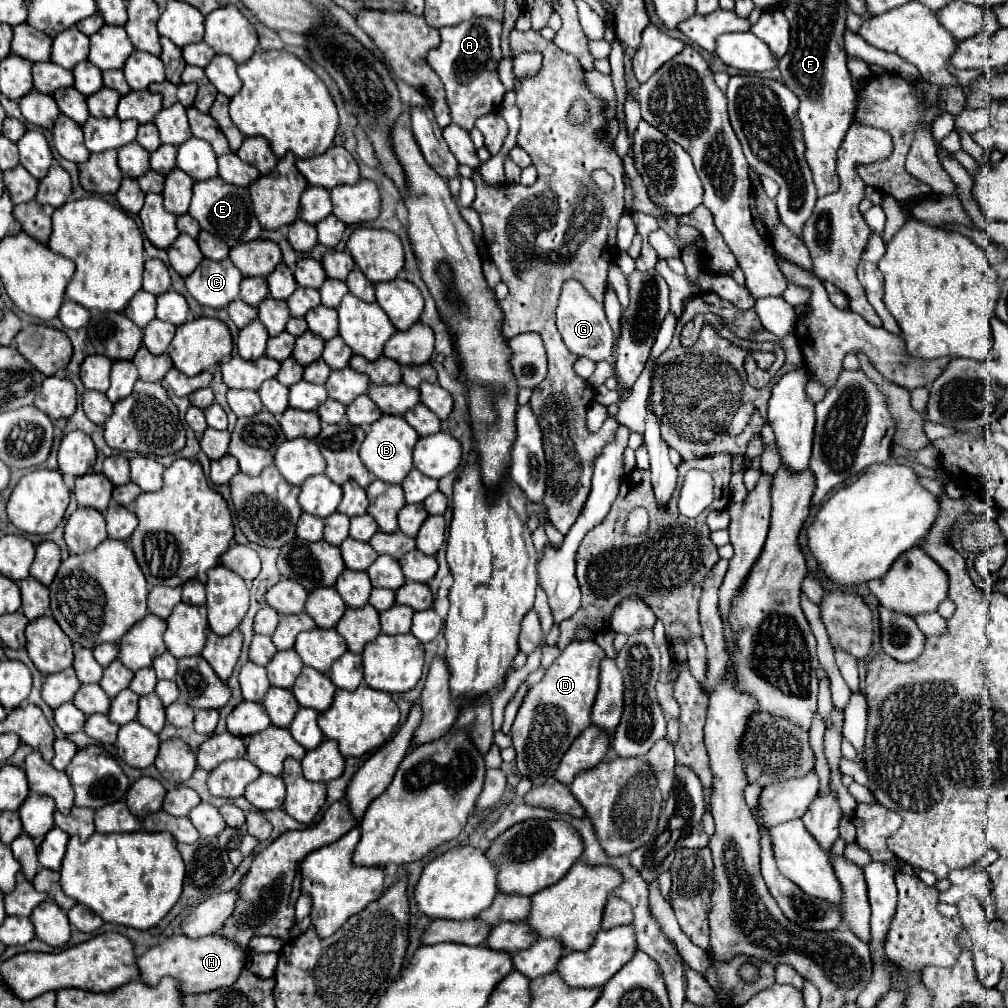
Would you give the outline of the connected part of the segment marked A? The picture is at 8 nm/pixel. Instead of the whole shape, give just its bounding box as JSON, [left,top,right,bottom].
[427,17,505,131]

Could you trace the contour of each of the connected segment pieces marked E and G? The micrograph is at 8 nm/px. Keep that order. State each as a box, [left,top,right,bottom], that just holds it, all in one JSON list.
[[189,177,261,247],[556,281,615,361]]

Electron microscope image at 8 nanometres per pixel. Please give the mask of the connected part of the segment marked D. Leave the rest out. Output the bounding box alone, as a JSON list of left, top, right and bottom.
[511,641,605,785]

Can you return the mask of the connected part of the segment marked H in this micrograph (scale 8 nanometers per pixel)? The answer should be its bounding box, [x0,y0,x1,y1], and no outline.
[137,935,247,995]

